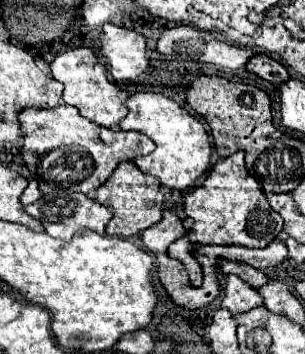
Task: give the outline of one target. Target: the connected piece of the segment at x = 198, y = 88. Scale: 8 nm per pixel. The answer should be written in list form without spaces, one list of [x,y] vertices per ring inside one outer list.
[[[200,75],[190,83],[186,101],[210,125],[220,157],[244,151],[246,161],[250,161],[250,165],[258,165],[258,161],[262,161],[262,153],[266,153],[266,149],[274,149],[274,129],[270,129],[270,97],[254,85],[232,83],[224,77]]]

